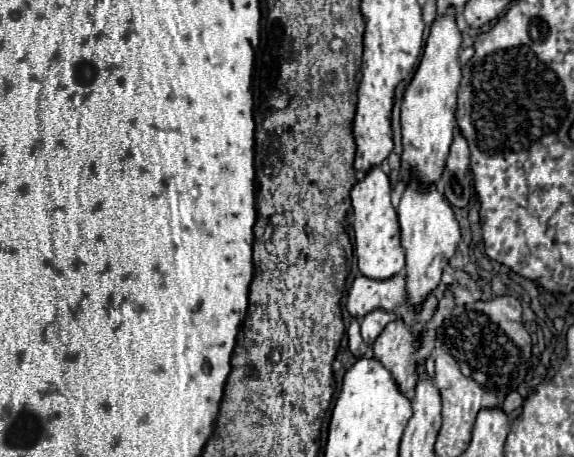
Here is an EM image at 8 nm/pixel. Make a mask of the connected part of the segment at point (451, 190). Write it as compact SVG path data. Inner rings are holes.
M461 131L455 133L443 175L439 177L439 187L445 199L453 207L465 207L471 195L471 173L469 173L469 145Z

